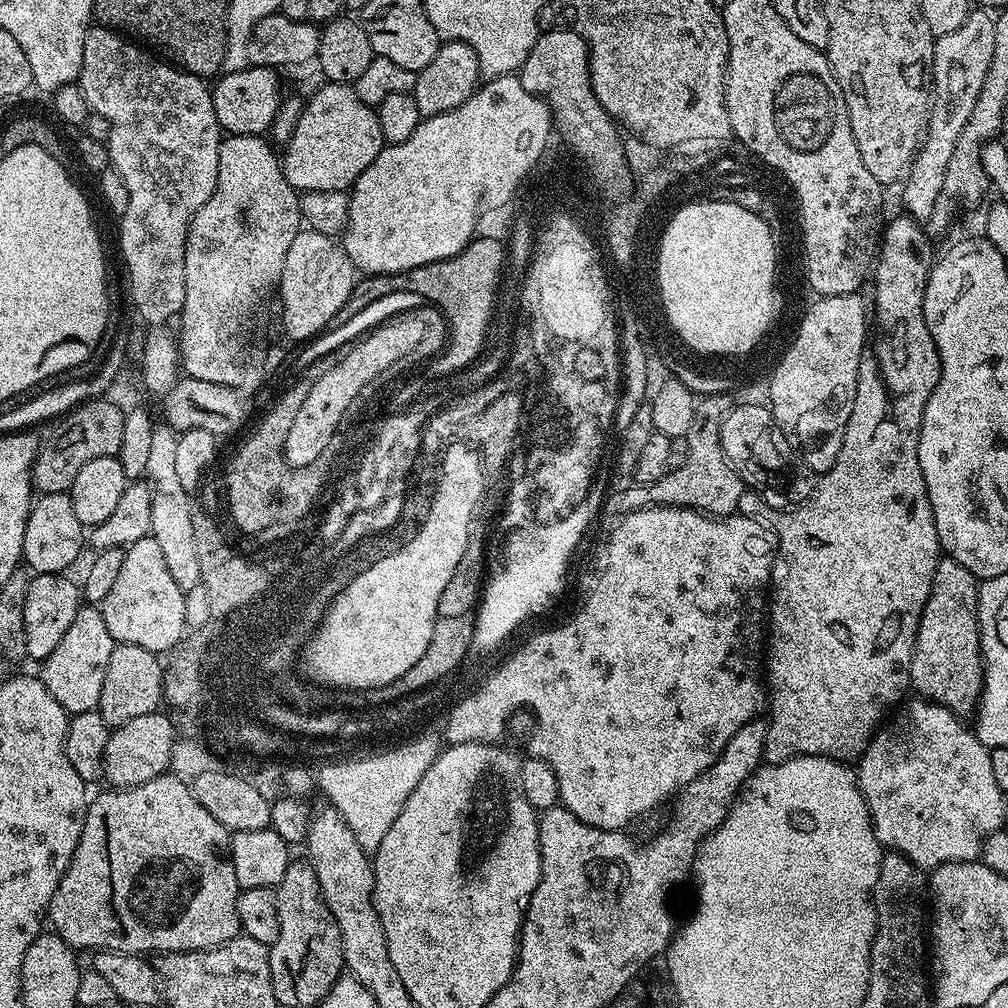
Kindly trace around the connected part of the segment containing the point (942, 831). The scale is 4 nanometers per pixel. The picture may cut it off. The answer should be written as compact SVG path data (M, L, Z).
M912 698L912 701L908 705L906 704L899 709L901 712L893 718L892 724L885 723L877 731L876 735L872 737L872 741L868 743L868 747L865 748L864 755L858 760L858 765L860 764L860 772L858 768L860 792L864 795L864 801L872 819L872 828L876 832L878 842L885 849L902 853L909 862L921 870L931 870L950 862L975 861L980 855L980 849L984 847L984 839L991 832L1001 831L1003 824L1000 823L1004 820L1006 796L1005 793L998 790L998 782L994 782L994 770L990 766L990 751L975 731L969 725L967 728L964 725L967 723L961 717L955 716L949 708L944 708L941 704L933 704L931 700L923 698Z

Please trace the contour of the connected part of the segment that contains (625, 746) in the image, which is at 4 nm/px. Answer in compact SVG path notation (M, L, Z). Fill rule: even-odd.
M649 506L629 512L619 523L608 540L608 553L604 556L604 566L599 569L598 584L584 597L576 617L567 623L568 628L532 641L488 684L484 692L461 704L461 709L457 709L452 716L451 723L452 745L461 744L463 740L499 741L501 720L511 704L527 701L535 705L538 722L531 729L527 755L546 762L550 770L554 770L560 793L584 792L584 808L575 809L576 817L607 832L627 829L627 824L654 811L663 800L671 801L680 789L694 782L694 778L708 771L710 765L720 759L730 738L734 738L734 734L738 734L746 722L761 715L760 703L766 700L766 688L762 683L762 661L766 656L766 596L760 591L769 587L772 562L778 547L776 533L771 527L763 528L759 519L739 514L713 518L694 508Z

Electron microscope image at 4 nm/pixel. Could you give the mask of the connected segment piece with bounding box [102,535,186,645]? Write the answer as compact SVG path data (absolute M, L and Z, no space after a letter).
M151 535L143 536L138 542L128 545L122 570L110 594L106 594L102 605L104 621L110 630L113 641L122 644L140 645L146 633L150 632L152 623L172 616L174 604L184 604L185 592L174 582L166 567L166 558L162 558L162 549Z

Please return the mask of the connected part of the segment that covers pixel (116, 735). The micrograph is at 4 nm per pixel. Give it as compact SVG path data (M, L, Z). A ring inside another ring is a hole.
M157 710L142 714L142 718L130 718L130 722L111 729L106 742L103 779L109 780L113 789L133 788L142 782L165 775L171 769L171 751L178 739L171 715Z

